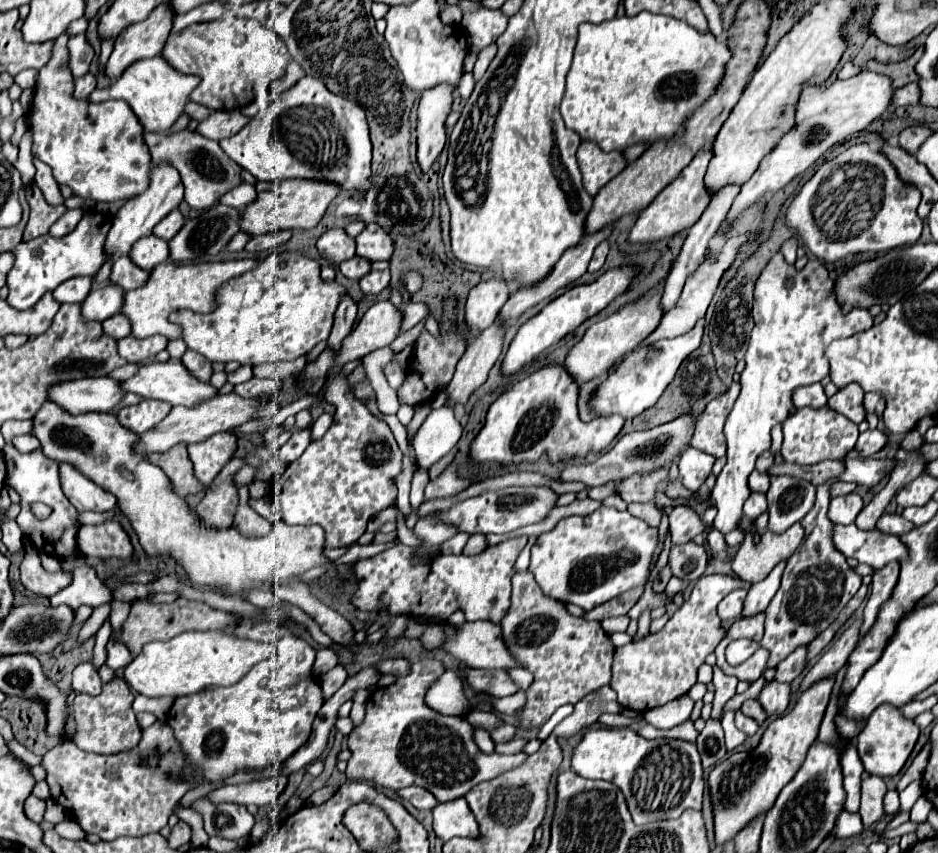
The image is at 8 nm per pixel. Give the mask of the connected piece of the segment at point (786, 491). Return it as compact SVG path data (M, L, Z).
M773 475L767 491L769 501L769 531L783 533L797 521L801 521L809 507L813 507L815 485L789 475Z

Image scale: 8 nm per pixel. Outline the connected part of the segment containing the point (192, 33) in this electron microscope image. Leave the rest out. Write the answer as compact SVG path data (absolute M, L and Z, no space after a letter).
M223 17L217 21L189 25L181 33L171 33L163 45L161 57L175 71L201 77L197 91L189 95L189 101L215 111L231 111L253 101L253 85L259 77L269 75L269 79L277 79L283 75L289 61L289 51L273 31L261 29L257 21Z

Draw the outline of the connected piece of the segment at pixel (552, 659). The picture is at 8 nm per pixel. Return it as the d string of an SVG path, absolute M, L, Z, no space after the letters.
M529 571L515 573L513 577L511 609L501 621L501 629L511 655L521 659L521 663L525 663L525 667L535 675L533 687L527 691L527 705L517 715L523 727L541 727L561 705L575 705L585 695L609 685L611 681L615 649L599 621L569 615L563 603L543 595Z

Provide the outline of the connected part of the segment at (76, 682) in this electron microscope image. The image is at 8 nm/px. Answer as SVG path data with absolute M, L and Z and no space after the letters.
M81 663L73 671L73 691L75 693L87 693L87 695L99 695L101 693L101 679L99 673L93 669L91 663Z

